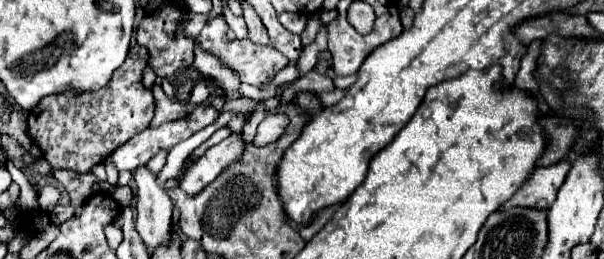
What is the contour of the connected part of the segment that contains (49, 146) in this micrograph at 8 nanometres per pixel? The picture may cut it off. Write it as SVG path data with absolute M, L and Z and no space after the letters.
M132 46L126 62L114 72L114 78L98 92L66 92L60 96L46 96L38 106L34 106L28 114L28 136L34 140L34 144L42 150L44 160L50 162L52 168L66 168L74 170L78 174L88 174L96 164L104 162L106 156L110 156L118 146L126 144L132 136L142 132L150 126L150 120L154 116L154 96L150 90L142 86L142 70L148 64L148 50L144 46Z

